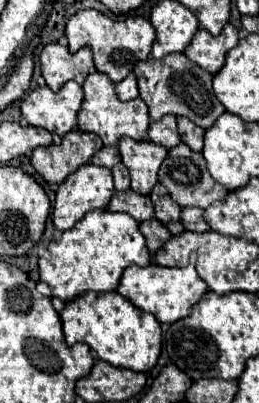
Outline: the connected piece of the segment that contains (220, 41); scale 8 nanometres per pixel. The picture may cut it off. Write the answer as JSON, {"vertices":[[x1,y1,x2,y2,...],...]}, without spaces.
{"vertices":[[231,23,217,37,201,29,185,49,185,55,193,63,203,67,207,73,215,75,225,65,225,55,229,49,237,45,237,41,239,41,239,31]]}

